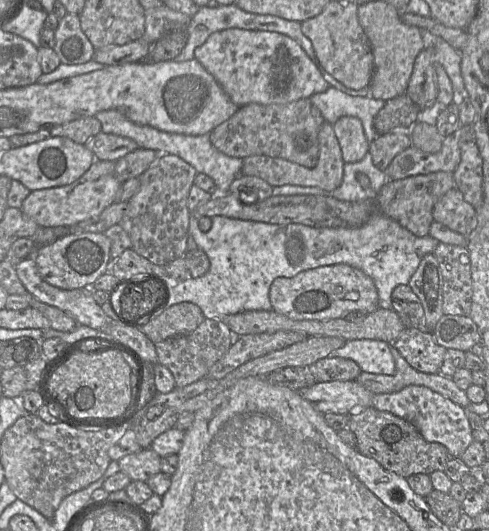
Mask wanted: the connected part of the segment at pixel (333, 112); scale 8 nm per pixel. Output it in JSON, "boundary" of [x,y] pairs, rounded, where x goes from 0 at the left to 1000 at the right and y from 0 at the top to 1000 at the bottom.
{"boundary":[[[677,162],[663,173],[638,179],[634,186],[654,207],[667,230],[683,235],[699,218],[730,220],[740,230],[755,267],[777,256],[763,230],[789,190],[761,183],[720,181]]]}

